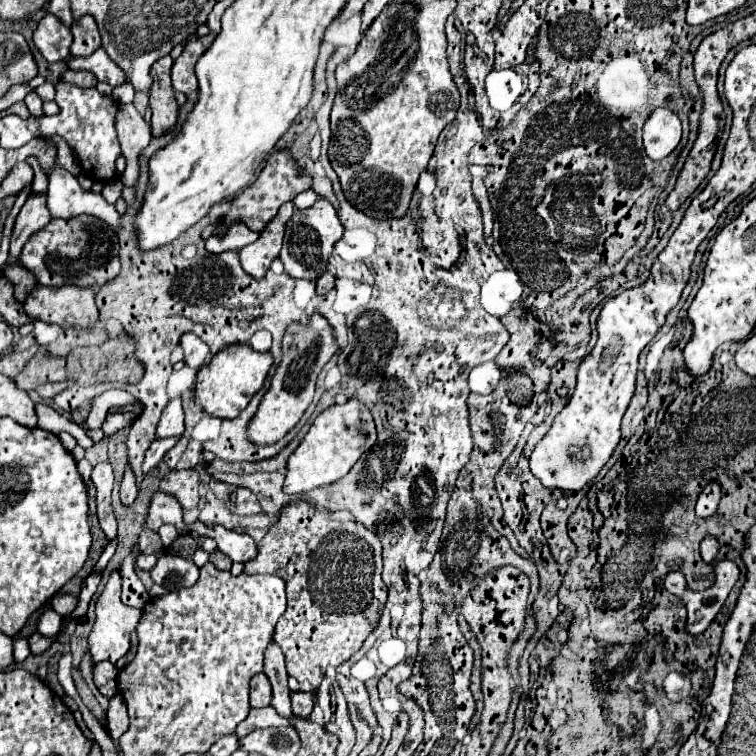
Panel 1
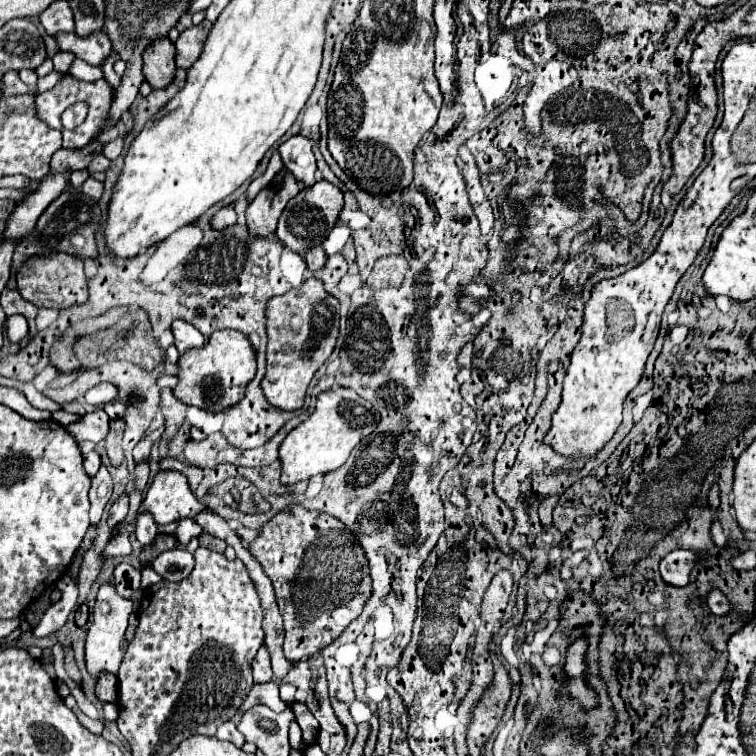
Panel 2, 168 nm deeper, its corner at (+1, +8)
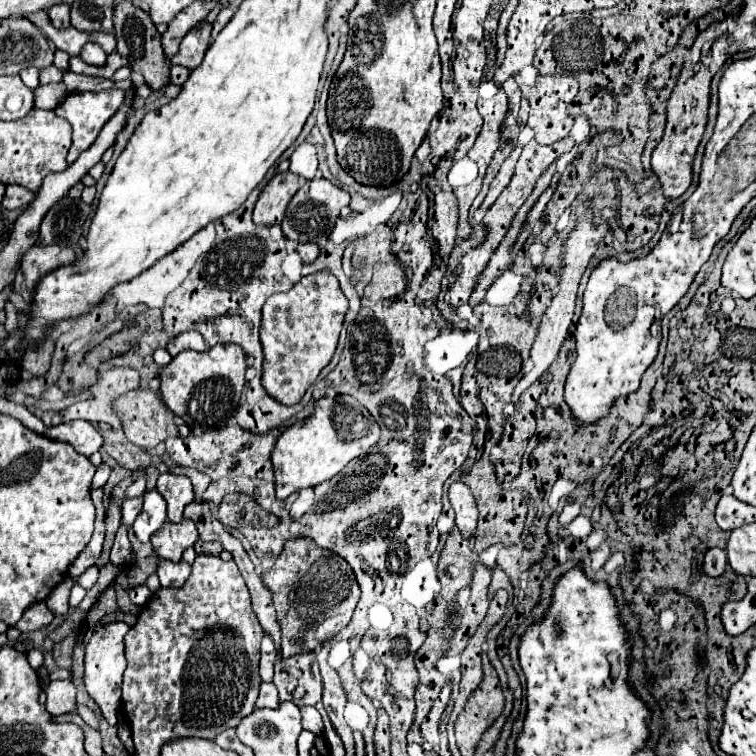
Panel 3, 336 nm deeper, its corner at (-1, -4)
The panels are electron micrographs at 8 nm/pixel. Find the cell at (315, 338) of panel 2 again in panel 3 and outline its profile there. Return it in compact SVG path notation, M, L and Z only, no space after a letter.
M321 270L309 276L303 276L291 290L279 292L269 296L263 306L263 320L261 320L261 346L263 346L263 386L265 390L283 404L297 404L303 398L305 390L317 380L319 372L331 362L333 352L337 348L339 332L343 326L343 318L347 312L347 298L339 288L337 278L329 270Z

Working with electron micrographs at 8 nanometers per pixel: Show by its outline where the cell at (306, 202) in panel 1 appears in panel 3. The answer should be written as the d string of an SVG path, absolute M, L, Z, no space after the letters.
M303 142L295 148L291 154L291 172L299 174L305 180L313 180L317 176L317 152L315 146L309 142Z

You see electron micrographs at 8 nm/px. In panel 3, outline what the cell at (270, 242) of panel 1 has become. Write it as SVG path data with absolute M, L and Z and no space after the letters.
M293 172L275 174L259 194L259 200L253 212L253 222L265 224L265 226L281 224L285 216L285 208L299 186L301 186L301 178L297 174Z

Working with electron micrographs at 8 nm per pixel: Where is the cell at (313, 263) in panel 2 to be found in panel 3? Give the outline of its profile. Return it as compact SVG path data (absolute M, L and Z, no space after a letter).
M301 242L301 244L297 244L297 252L303 258L303 262L309 264L309 262L313 262L317 258L319 246L315 242Z

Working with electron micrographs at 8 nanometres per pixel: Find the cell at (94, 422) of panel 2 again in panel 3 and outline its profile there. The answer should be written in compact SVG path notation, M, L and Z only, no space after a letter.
M87 420L61 422L57 426L47 428L45 436L49 436L51 440L59 440L59 442L71 444L83 456L91 456L93 452L97 452L103 446L103 436Z

